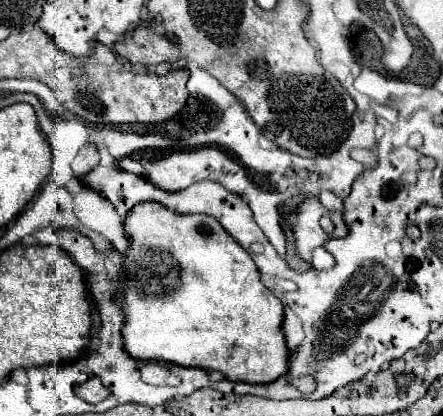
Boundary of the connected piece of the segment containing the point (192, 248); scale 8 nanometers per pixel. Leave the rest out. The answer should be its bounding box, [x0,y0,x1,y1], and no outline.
[115,201,287,383]

